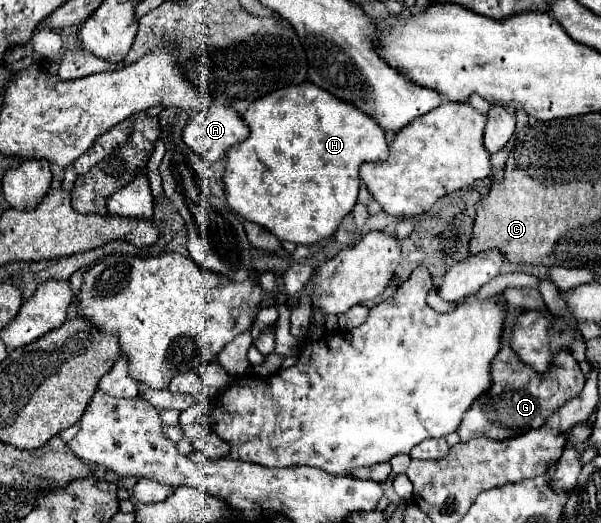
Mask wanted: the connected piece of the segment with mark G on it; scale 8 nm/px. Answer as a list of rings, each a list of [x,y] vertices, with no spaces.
[[[507,288],[503,292],[503,298],[509,306],[505,324],[503,324],[503,338],[501,338],[501,350],[499,356],[493,358],[491,362],[491,376],[493,376],[493,386],[487,392],[487,396],[479,398],[479,402],[475,402],[475,406],[471,406],[471,410],[463,416],[463,422],[459,426],[459,436],[461,442],[469,442],[471,438],[489,438],[489,440],[509,440],[515,438],[527,430],[533,428],[541,428],[543,422],[547,422],[547,418],[551,418],[551,414],[555,410],[559,410],[565,402],[569,402],[571,398],[579,396],[585,384],[585,376],[577,364],[577,360],[573,358],[573,354],[565,348],[559,350],[549,366],[547,372],[535,372],[531,366],[527,366],[525,362],[521,362],[521,358],[515,354],[515,350],[511,348],[511,334],[513,334],[513,322],[517,320],[517,316],[521,314],[521,310],[535,310],[535,312],[543,312],[547,310],[539,290],[533,288]]]

